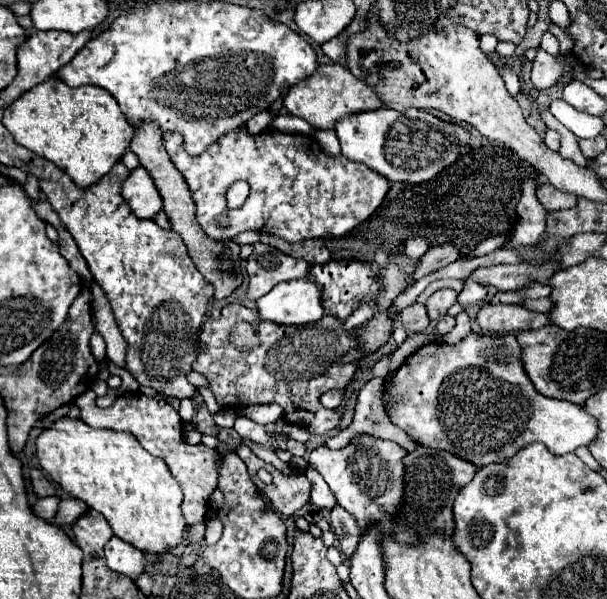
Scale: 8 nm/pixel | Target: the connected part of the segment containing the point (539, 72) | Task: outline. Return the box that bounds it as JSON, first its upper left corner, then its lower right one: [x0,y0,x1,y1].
[531,48,571,88]

